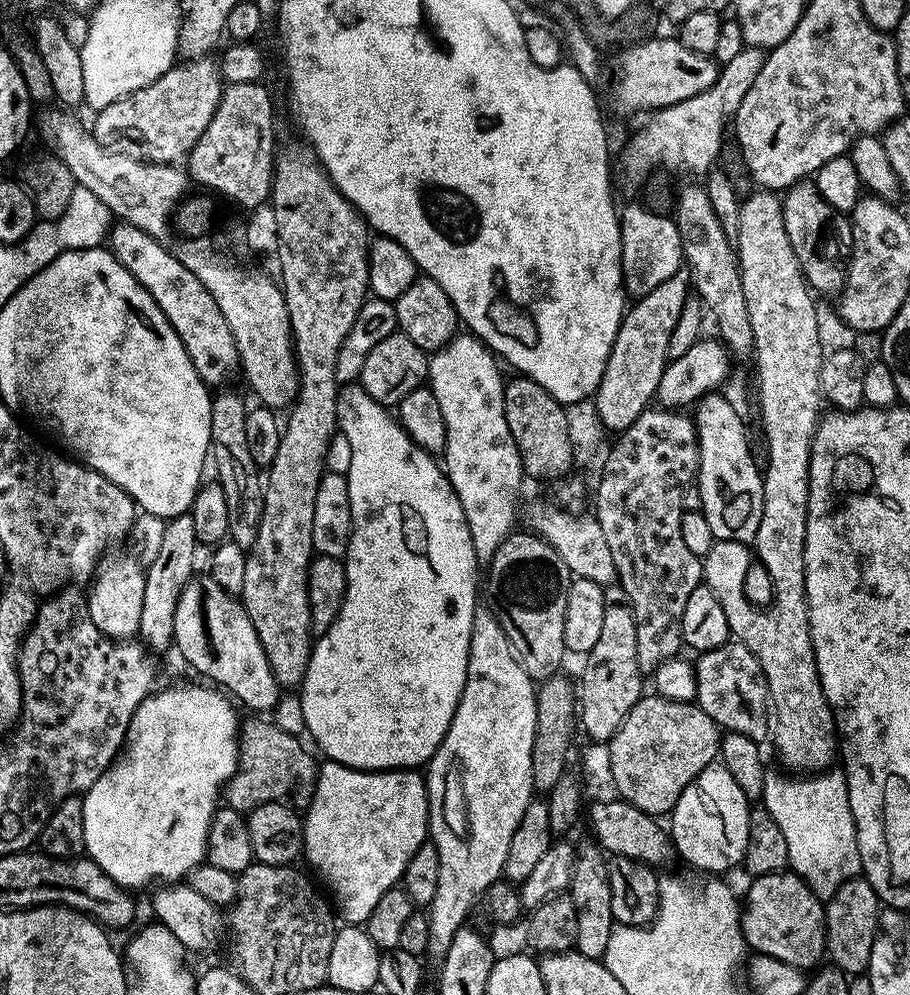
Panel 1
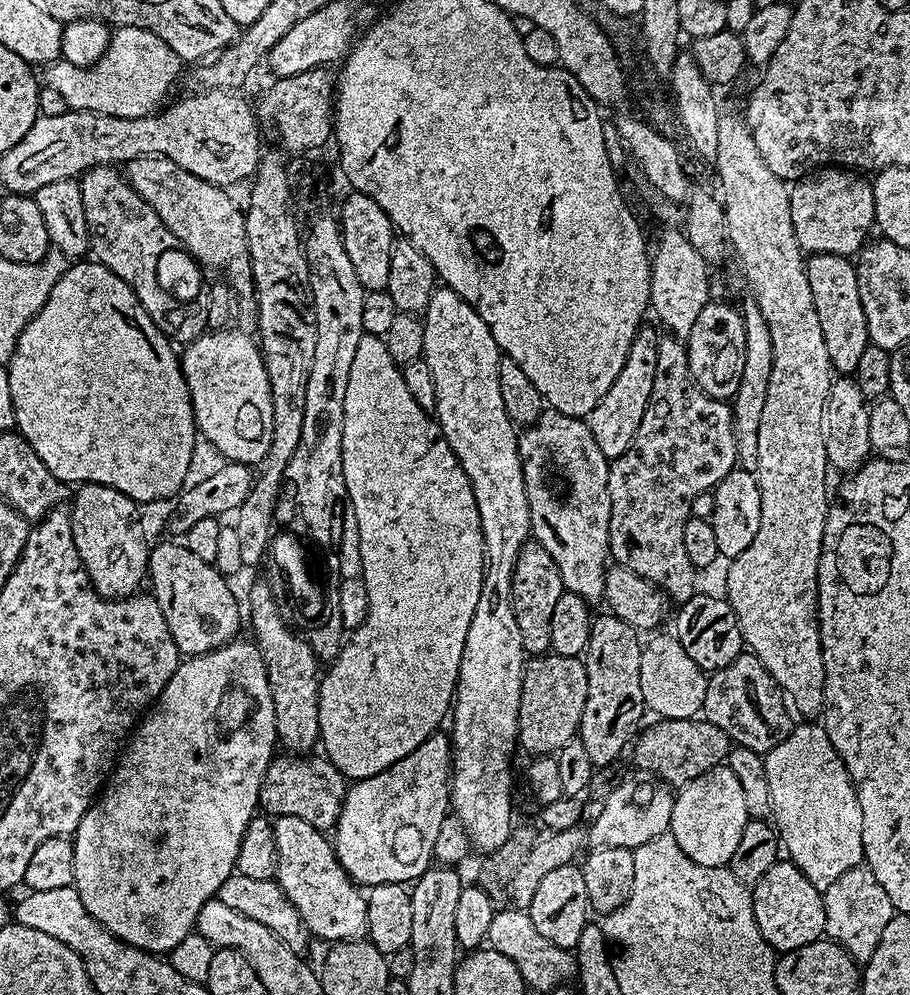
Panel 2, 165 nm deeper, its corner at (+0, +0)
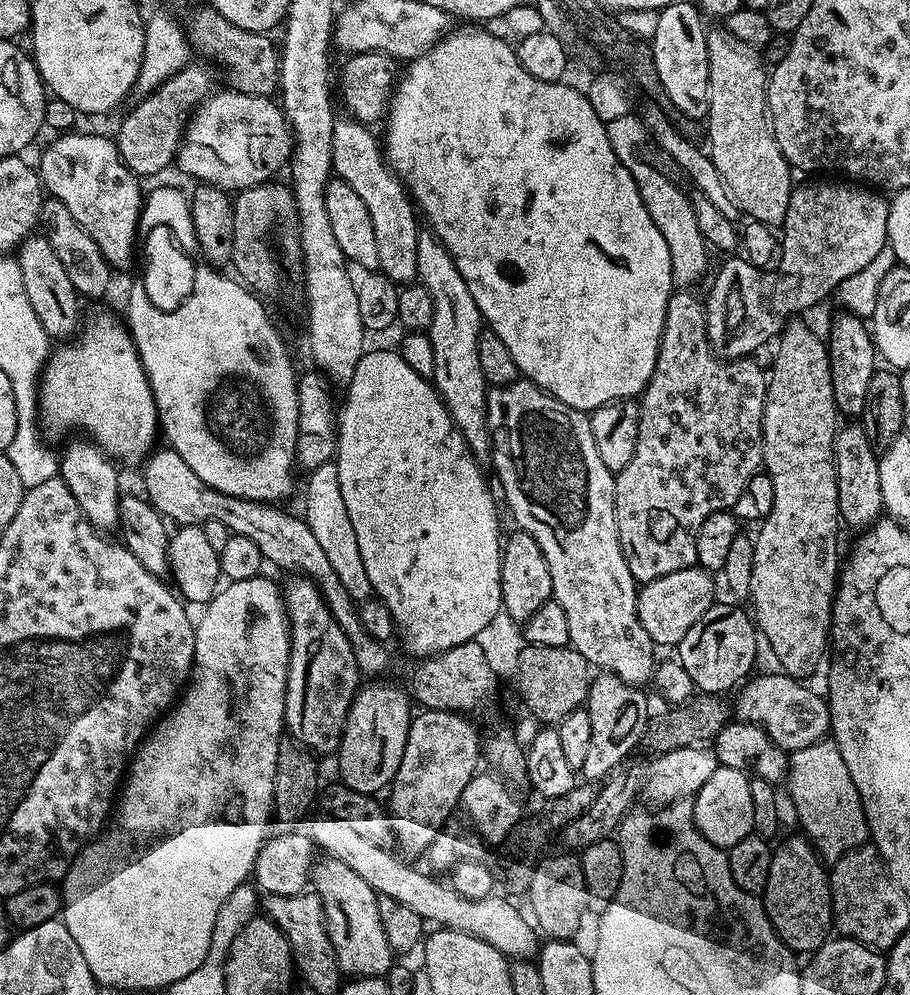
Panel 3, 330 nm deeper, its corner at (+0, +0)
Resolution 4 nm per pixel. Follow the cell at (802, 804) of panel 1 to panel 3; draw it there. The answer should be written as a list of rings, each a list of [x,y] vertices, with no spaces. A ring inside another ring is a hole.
[[[825,738],[806,746],[806,750],[791,753],[788,765],[788,796],[800,819],[803,835],[811,840],[821,860],[835,862],[856,848],[869,843],[868,819],[860,801],[854,778],[846,770],[846,762],[835,740]]]

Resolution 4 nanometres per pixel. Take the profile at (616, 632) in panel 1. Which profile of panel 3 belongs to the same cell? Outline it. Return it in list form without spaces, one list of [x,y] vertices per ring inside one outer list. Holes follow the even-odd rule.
[[[600,672],[593,679],[588,687],[586,701],[591,725],[590,746],[579,771],[585,781],[600,782],[611,776],[629,759],[627,756],[635,750],[636,743],[645,739],[650,711],[648,712],[648,700],[644,697],[644,691],[643,687],[622,682],[609,672]]]

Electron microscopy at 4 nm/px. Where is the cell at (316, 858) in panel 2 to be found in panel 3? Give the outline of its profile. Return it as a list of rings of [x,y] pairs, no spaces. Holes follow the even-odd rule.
[[[331,858],[317,859],[310,881],[316,897],[322,902],[322,910],[326,918],[326,926],[330,934],[330,942],[334,946],[336,961],[345,977],[378,976],[384,978],[394,965],[394,953],[390,942],[386,942],[386,930],[382,930],[382,914],[378,914],[380,897],[355,870],[350,870],[346,862]]]

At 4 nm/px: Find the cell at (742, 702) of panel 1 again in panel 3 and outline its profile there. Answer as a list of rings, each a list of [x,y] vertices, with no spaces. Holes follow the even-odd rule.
[[[776,672],[770,673],[769,676],[753,675],[735,693],[735,719],[746,724],[756,724],[762,730],[766,730],[766,734],[783,752],[791,754],[798,750],[806,750],[806,746],[814,746],[814,742],[829,735],[832,715],[827,699],[823,695],[815,696],[804,685],[807,683],[801,682],[797,677]]]

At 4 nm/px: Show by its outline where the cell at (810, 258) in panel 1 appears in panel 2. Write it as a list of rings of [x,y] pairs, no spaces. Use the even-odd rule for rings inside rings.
[[[817,252],[807,257],[806,267],[810,294],[814,294],[814,310],[818,310],[818,322],[822,322],[822,338],[826,338],[826,354],[830,354],[833,373],[855,373],[862,352],[870,343],[866,310],[862,310],[862,294],[858,294],[856,265],[847,256]]]

